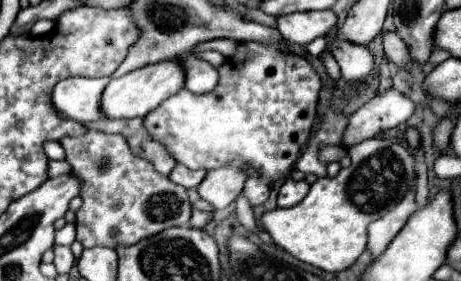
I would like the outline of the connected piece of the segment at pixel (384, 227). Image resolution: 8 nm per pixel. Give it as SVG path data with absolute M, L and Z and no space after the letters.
M411 190L383 218L369 224L369 228L367 228L367 252L373 256L373 260L389 246L389 242L397 236L397 232L403 228L407 218L417 210L417 206L413 202L413 194L415 194L415 190Z

